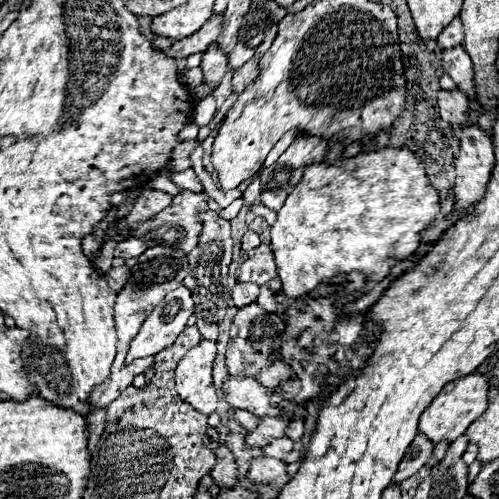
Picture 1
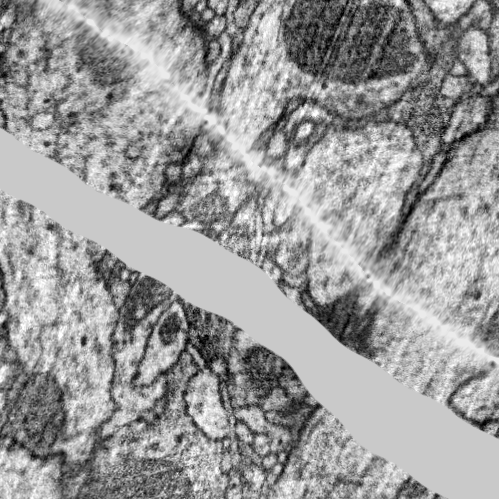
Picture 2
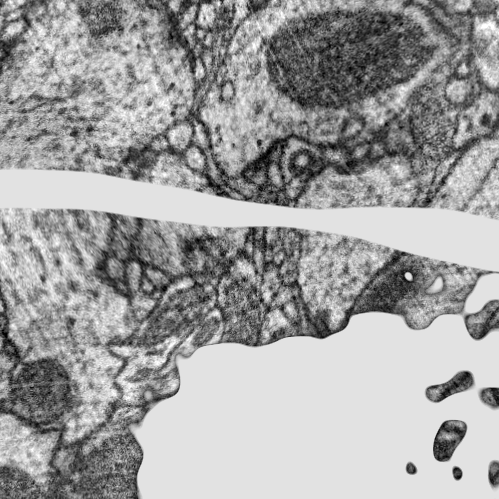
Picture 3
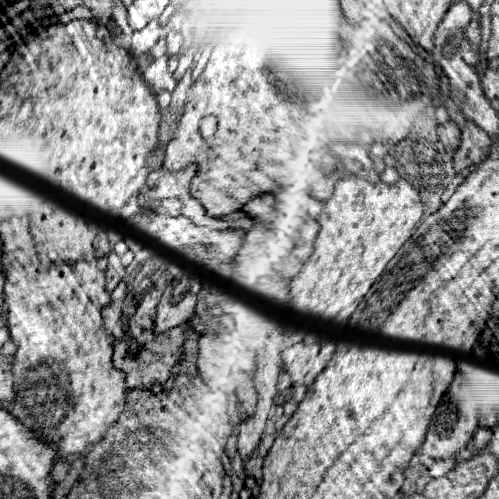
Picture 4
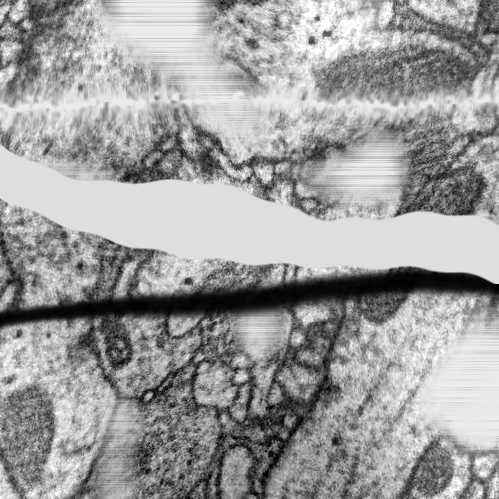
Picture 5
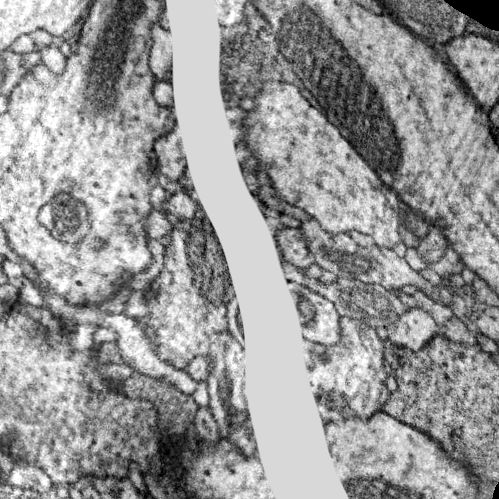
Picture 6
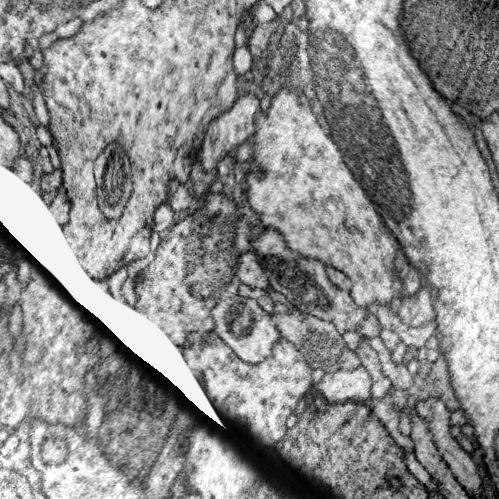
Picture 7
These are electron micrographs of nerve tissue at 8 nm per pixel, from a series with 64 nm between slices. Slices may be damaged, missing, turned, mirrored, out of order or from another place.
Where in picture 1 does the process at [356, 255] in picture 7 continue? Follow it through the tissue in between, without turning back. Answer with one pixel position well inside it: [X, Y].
[332, 227]

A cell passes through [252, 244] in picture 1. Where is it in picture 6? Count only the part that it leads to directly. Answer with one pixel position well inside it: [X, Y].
[182, 206]

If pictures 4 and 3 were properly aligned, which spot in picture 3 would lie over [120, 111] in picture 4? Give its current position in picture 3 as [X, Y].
[157, 63]

